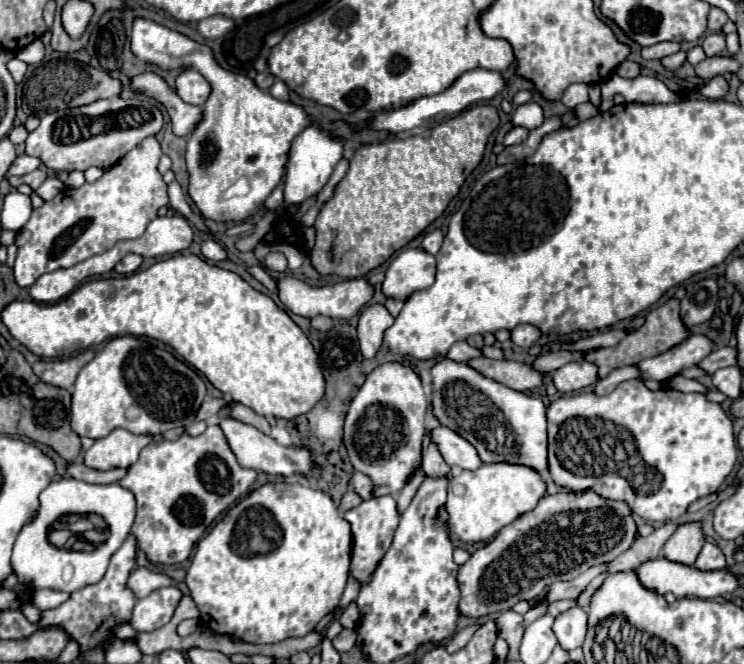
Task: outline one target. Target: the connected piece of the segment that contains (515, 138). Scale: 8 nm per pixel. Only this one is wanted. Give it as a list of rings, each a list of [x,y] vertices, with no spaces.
[[[513,127],[513,129],[505,135],[503,145],[517,145],[517,143],[525,141],[525,139],[527,139],[527,135],[529,135],[529,131],[527,131],[525,127]]]

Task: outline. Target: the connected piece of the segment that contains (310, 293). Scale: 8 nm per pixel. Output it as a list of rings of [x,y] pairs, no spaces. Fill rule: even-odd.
[[[285,277],[277,279],[279,285],[279,299],[297,315],[303,317],[315,317],[315,315],[325,315],[331,319],[351,319],[355,317],[363,307],[369,305],[369,301],[375,295],[375,287],[369,283],[367,277],[359,279],[347,279],[337,285],[327,285],[327,287],[309,287],[307,283],[295,279],[295,277]]]

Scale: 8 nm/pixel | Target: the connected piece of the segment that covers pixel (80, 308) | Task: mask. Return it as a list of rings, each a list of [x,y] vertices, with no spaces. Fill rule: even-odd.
[[[175,255],[159,261],[153,267],[117,279],[87,281],[71,295],[57,303],[13,301],[3,309],[3,323],[11,335],[39,357],[65,359],[77,351],[97,347],[113,337],[133,335],[151,337],[171,345],[185,361],[199,369],[221,393],[233,401],[251,407],[263,417],[295,419],[307,413],[325,391],[323,373],[317,363],[317,353],[307,335],[295,321],[275,305],[269,295],[255,291],[237,273],[209,265],[197,255]]]

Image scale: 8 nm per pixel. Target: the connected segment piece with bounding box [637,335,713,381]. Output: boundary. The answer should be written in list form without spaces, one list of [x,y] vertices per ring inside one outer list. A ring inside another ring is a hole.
[[[691,335],[677,349],[669,349],[669,353],[661,353],[657,357],[645,359],[637,363],[641,371],[641,381],[667,381],[681,373],[683,369],[699,365],[713,349],[713,341],[707,335]]]

